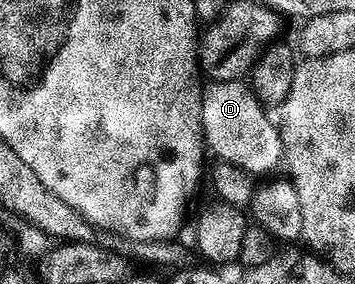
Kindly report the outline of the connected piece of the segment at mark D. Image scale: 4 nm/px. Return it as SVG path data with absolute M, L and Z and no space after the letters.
M209 80L200 94L200 122L207 152L217 161L238 166L245 173L259 175L281 164L284 156L277 122L267 117L251 88L243 80Z

